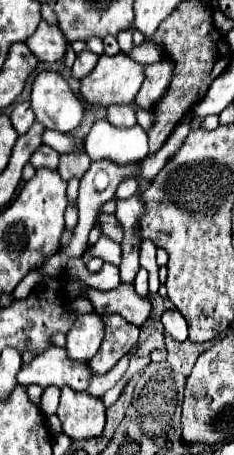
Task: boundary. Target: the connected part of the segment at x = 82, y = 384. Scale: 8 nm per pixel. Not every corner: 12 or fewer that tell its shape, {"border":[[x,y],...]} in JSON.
{"border":[[54,346],[22,364],[22,386],[86,390],[88,362]]}

